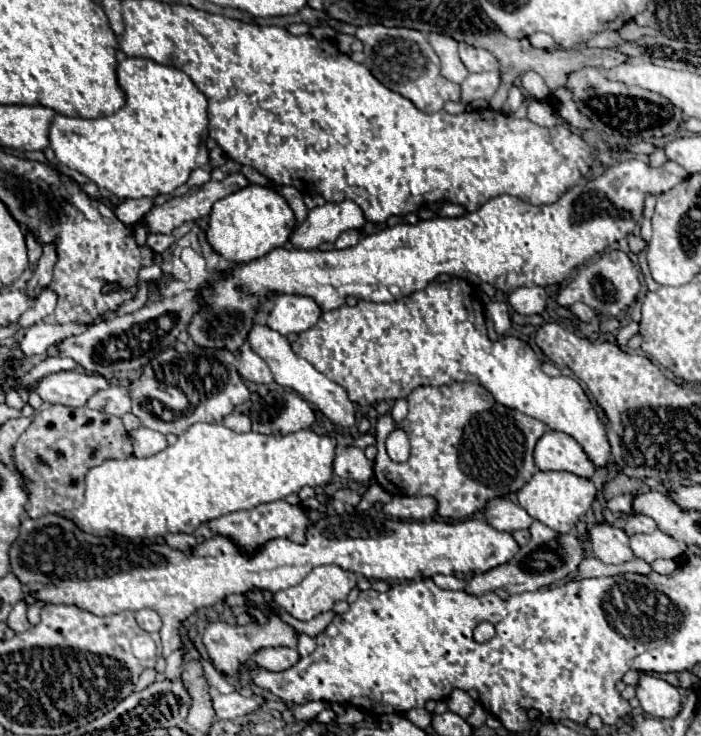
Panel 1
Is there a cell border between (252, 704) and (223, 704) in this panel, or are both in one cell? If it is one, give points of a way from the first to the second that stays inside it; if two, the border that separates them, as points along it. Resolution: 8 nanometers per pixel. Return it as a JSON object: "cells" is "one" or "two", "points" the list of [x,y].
{"cells":"one","points":[[238,699]]}

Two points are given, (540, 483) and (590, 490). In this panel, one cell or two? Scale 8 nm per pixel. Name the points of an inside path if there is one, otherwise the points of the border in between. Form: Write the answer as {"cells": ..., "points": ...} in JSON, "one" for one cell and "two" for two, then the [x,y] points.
{"cells":"one","points":[[554,495]]}

